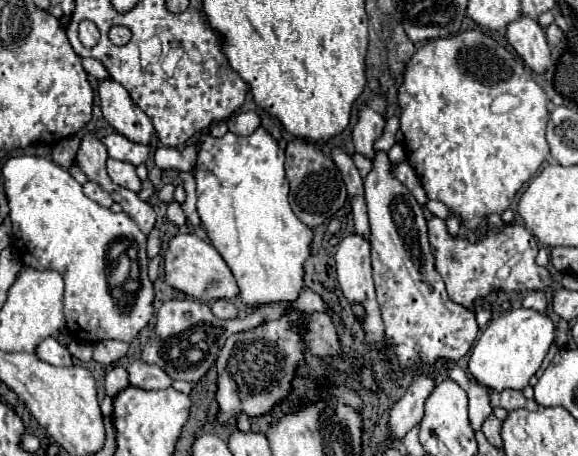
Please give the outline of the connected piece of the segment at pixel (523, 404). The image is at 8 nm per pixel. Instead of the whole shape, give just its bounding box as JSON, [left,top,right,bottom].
[487,389,538,411]

